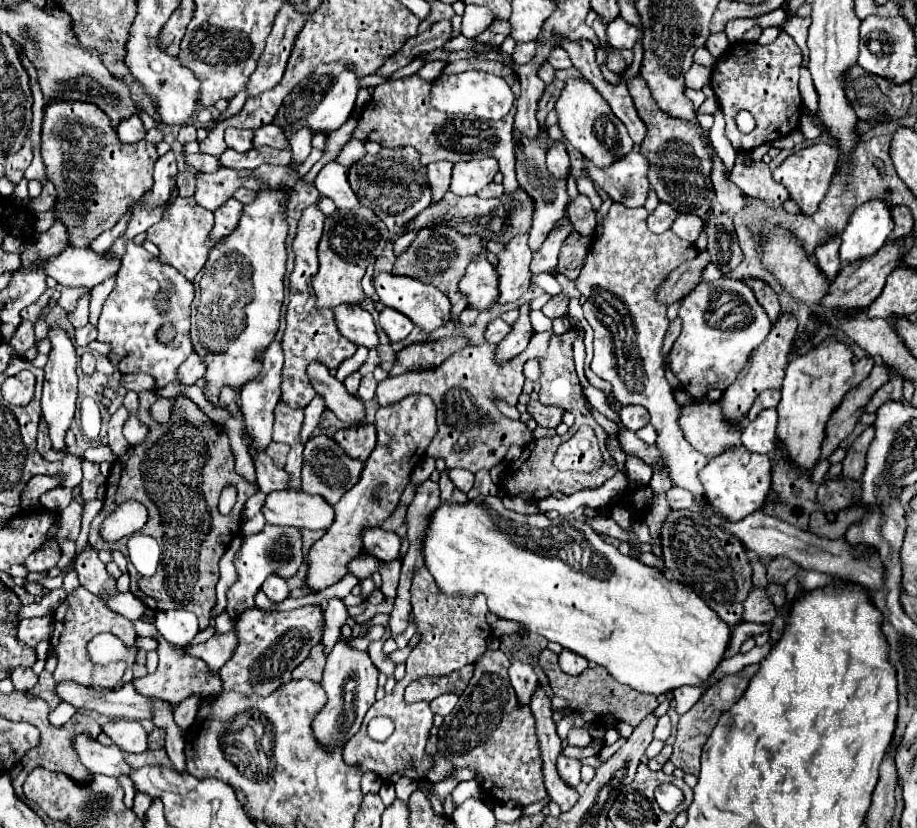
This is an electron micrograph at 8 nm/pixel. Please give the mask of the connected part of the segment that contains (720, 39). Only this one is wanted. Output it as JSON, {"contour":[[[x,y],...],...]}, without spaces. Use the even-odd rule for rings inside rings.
{"contour":[[[720,32],[717,34],[711,34],[705,43],[705,47],[714,57],[718,58],[722,53],[725,53],[728,50],[730,43],[726,34]]]}

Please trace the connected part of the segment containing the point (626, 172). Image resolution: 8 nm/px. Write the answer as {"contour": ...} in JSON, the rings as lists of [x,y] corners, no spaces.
{"contour":[[[628,153],[622,161],[614,161],[606,169],[594,169],[584,157],[584,167],[588,177],[598,183],[614,201],[624,203],[626,207],[640,207],[646,201],[650,183],[646,179],[648,161],[640,153]]]}

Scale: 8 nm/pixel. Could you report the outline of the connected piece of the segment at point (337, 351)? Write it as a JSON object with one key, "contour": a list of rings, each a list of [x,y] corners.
{"contour":[[[310,205],[300,221],[298,231],[292,243],[292,249],[296,253],[294,259],[294,271],[290,275],[290,303],[286,305],[286,331],[282,337],[282,349],[284,349],[284,369],[282,369],[282,397],[284,401],[294,409],[304,409],[314,399],[314,389],[306,377],[306,365],[312,359],[320,359],[322,363],[330,365],[330,369],[338,367],[340,361],[354,355],[356,345],[342,337],[342,333],[336,327],[334,313],[332,311],[316,311],[314,307],[314,295],[310,291],[310,281],[318,273],[318,241],[322,237],[324,229],[324,215],[316,205]]]}

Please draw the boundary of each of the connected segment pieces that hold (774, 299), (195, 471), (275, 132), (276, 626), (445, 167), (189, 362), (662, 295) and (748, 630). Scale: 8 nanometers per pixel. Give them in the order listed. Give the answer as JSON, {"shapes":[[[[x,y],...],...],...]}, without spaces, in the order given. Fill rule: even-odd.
{"shapes":[[[[748,279],[746,285],[754,291],[758,303],[764,307],[766,315],[770,317],[770,321],[778,321],[778,317],[782,315],[782,307],[780,307],[780,303],[778,303],[778,293],[772,291],[766,283],[756,281],[756,279]]],[[[154,389],[150,391],[142,391],[138,393],[140,397],[140,421],[144,425],[150,427],[150,435],[144,443],[130,447],[126,451],[126,455],[122,457],[122,463],[118,465],[118,459],[112,465],[112,471],[108,475],[106,481],[106,513],[110,515],[112,511],[116,511],[118,505],[122,505],[128,499],[134,499],[138,503],[142,503],[148,509],[148,521],[142,527],[140,533],[150,535],[158,541],[160,545],[160,565],[158,571],[152,577],[132,577],[132,593],[134,597],[138,597],[148,609],[156,609],[156,611],[168,611],[168,609],[188,609],[194,611],[198,615],[200,621],[200,629],[204,631],[208,627],[210,621],[210,611],[216,605],[216,583],[218,583],[218,561],[224,555],[226,547],[230,545],[230,541],[234,539],[234,535],[240,533],[240,523],[242,523],[242,509],[248,497],[252,497],[254,493],[258,493],[258,483],[250,483],[246,481],[242,475],[236,473],[234,469],[234,453],[230,447],[230,439],[228,435],[218,429],[218,425],[214,425],[214,421],[186,395],[176,395],[174,397],[174,413],[170,413],[170,421],[166,425],[158,425],[158,421],[154,421],[150,417],[150,405],[154,405],[154,401],[158,401],[160,397],[156,395]],[[234,483],[240,491],[238,501],[234,505],[234,509],[230,511],[230,515],[222,517],[218,513],[218,497],[220,491],[228,485]]],[[[270,123],[254,129],[254,147],[264,147],[264,145],[270,145],[274,149],[288,149],[286,137],[278,125]]],[[[318,605],[300,607],[290,613],[246,609],[236,621],[238,645],[228,663],[220,669],[224,689],[238,689],[246,695],[270,695],[278,685],[288,683],[292,669],[298,667],[310,649],[320,643],[324,629],[324,611]]],[[[438,161],[428,165],[428,181],[432,189],[432,203],[442,201],[450,187],[450,175],[452,175],[452,163],[450,161]]],[[[192,351],[192,355],[178,369],[178,381],[184,385],[194,385],[194,381],[200,379],[204,373],[206,373],[206,365],[202,365],[200,353]]],[[[704,251],[704,253],[698,253],[696,259],[686,261],[678,269],[674,269],[666,277],[666,281],[658,287],[658,299],[662,299],[664,305],[672,305],[680,301],[690,289],[694,289],[694,285],[700,283],[702,271],[708,261],[710,261],[710,255]]],[[[740,621],[738,625],[734,625],[732,637],[730,637],[730,645],[728,645],[728,651],[726,651],[724,659],[730,659],[732,655],[736,655],[736,653],[740,651],[742,641],[746,641],[748,637],[752,637],[752,635],[756,635],[756,633],[768,631],[768,627],[770,627],[770,625],[756,625],[756,623],[744,623],[744,621]]]]}

